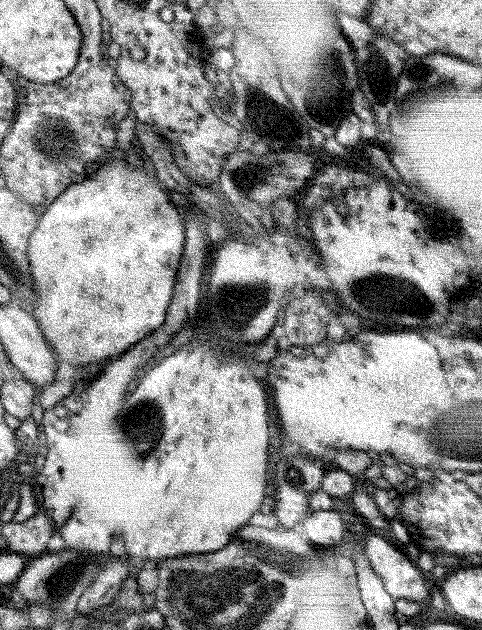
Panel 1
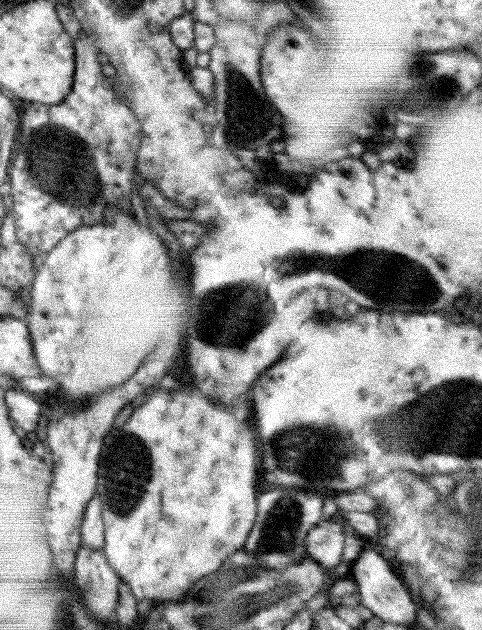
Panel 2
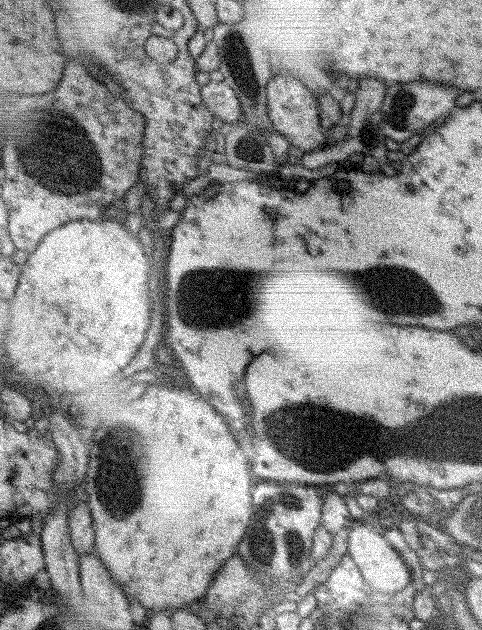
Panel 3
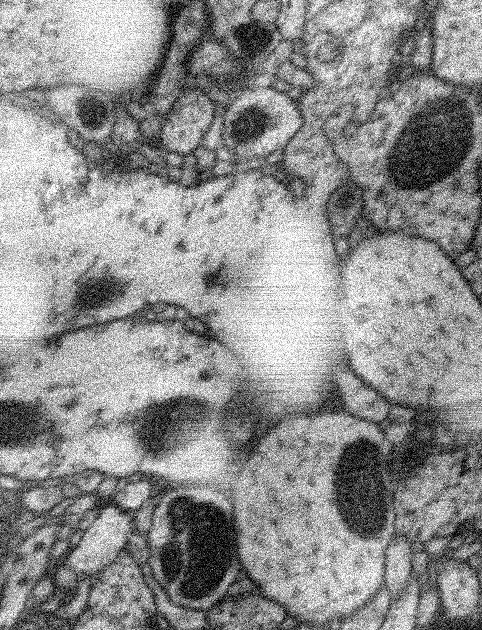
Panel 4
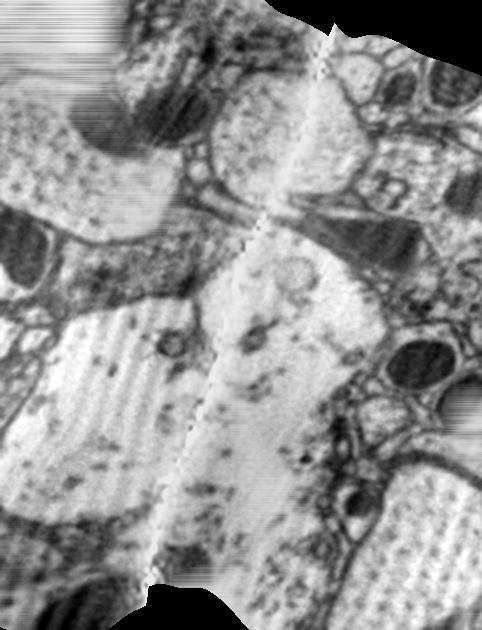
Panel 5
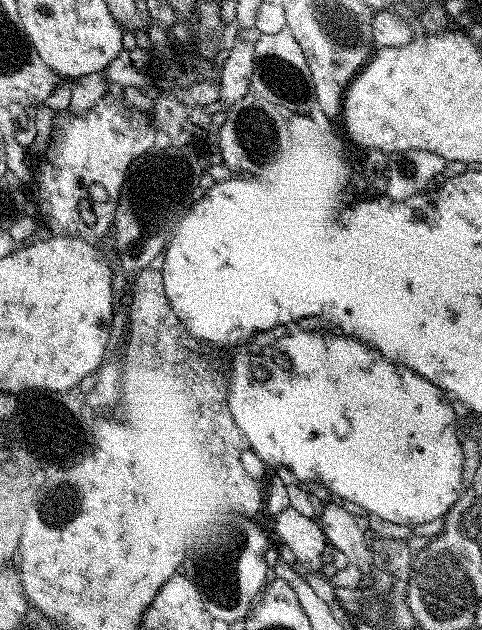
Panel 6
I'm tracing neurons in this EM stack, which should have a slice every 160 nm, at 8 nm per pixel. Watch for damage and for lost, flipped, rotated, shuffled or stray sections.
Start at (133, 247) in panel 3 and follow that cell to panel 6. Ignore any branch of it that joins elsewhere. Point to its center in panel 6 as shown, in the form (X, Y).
(41, 318)

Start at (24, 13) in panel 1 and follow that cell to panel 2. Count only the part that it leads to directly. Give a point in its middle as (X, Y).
(33, 56)

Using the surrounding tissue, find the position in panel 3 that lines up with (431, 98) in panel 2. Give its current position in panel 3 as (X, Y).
(423, 113)

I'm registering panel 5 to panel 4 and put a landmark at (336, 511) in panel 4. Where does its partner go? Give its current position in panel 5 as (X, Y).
(95, 152)

